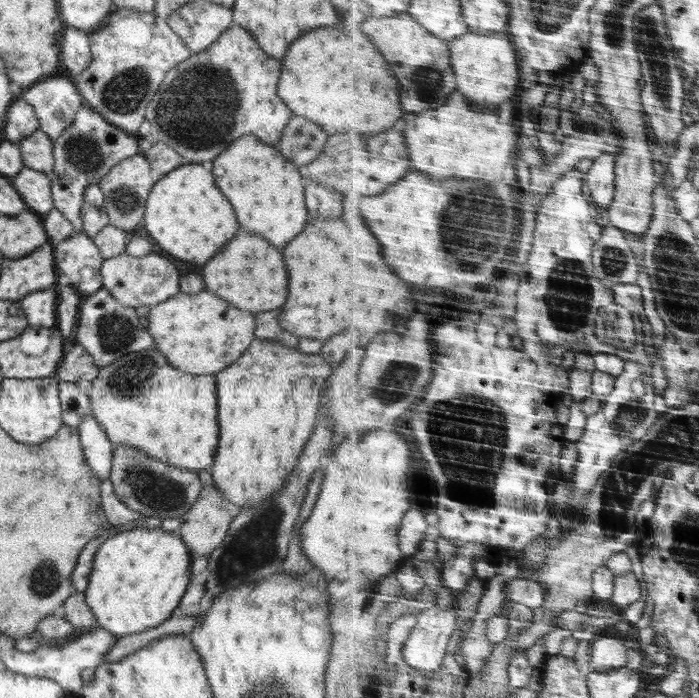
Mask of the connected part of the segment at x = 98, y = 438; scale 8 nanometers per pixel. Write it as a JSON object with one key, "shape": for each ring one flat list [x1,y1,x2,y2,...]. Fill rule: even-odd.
{"shape":[[93,415,86,417,77,426,77,431,86,462,101,481,108,480,111,473,113,445,106,436,106,431]]}

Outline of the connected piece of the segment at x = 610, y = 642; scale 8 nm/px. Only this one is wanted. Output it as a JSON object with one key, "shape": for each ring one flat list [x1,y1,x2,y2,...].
{"shape":[[599,636,598,640,592,643,591,649,591,671,608,673,629,666,628,646,623,639]]}

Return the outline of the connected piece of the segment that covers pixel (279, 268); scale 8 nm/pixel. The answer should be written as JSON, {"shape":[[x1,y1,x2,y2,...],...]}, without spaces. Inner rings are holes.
{"shape":[[240,234,230,240,222,252,219,250,203,266,202,278,205,290,232,307,254,316,267,311,279,311,288,299,288,273,281,250,252,234]]}

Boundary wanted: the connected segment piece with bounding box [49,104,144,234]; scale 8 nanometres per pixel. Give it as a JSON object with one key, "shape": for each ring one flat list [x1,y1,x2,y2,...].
{"shape":[[86,104,80,107,70,126,52,141,54,168,49,178,53,206,73,224,74,233,82,234,80,212,85,190,92,183,99,183,121,160,140,154,144,145,132,134,106,122,101,114]]}

